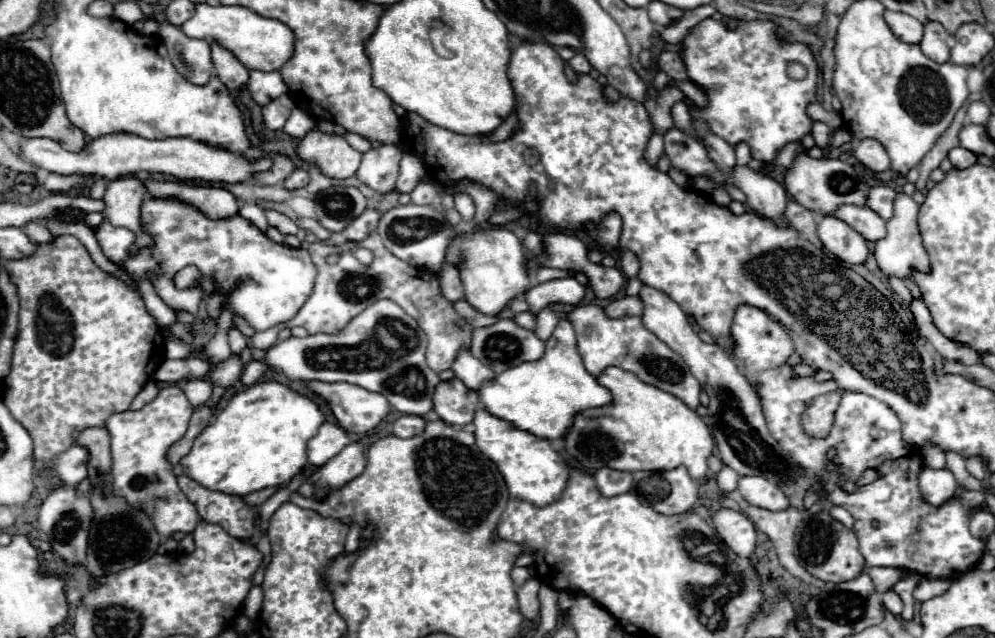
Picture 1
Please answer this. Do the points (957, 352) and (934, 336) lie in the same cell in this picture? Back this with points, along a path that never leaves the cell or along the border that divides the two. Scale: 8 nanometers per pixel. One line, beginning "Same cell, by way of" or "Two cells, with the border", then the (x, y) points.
Same cell, by way of (944, 349)

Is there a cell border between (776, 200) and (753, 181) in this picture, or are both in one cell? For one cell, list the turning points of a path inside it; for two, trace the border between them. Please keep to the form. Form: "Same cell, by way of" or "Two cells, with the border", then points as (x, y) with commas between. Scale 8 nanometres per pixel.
Same cell, by way of (775, 201)

